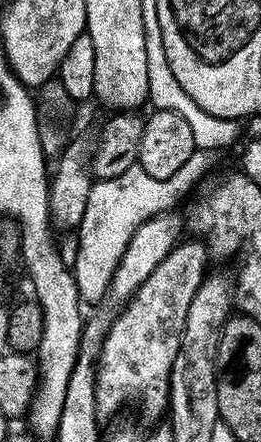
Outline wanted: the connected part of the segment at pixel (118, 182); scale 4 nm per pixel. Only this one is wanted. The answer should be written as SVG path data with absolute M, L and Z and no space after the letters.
M196 148L189 155L188 160L177 169L176 173L168 178L159 179L145 172L143 166L136 163L118 177L96 180L90 189L89 200L85 207L85 214L77 228L76 239L78 241L77 261L72 271L77 281L79 298L86 304L100 303L106 298L108 285L111 284L112 275L120 263L121 257L128 248L132 235L145 221L154 216L170 212L179 201L183 200L201 178L213 165L214 152Z

